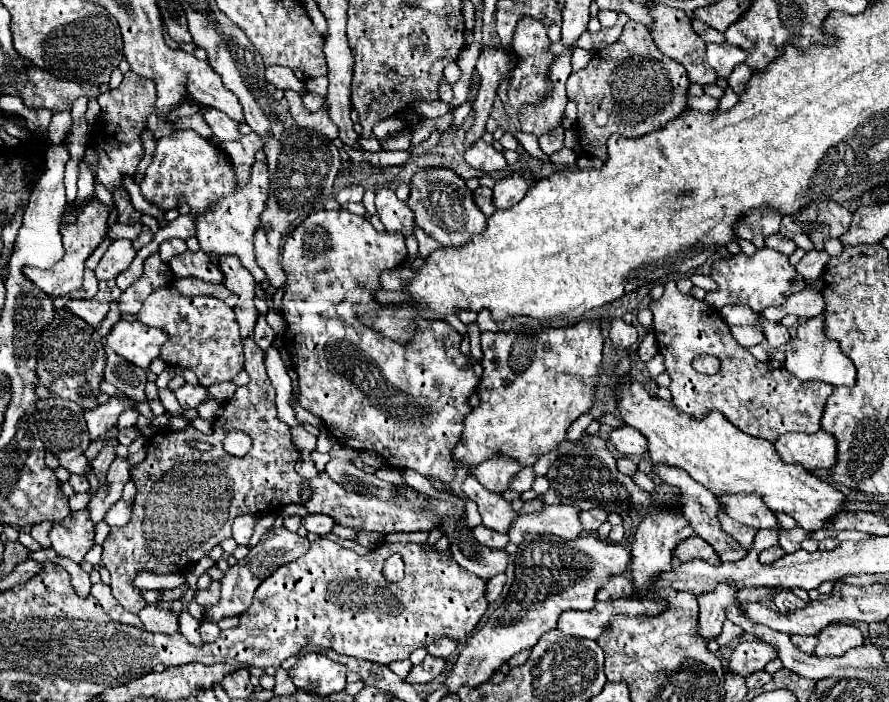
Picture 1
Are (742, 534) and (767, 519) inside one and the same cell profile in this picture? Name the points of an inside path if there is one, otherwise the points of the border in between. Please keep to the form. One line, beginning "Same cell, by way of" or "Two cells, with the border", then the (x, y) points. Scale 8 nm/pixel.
Two cells, with the border (719, 501), (725, 504), (725, 511), (734, 520), (737, 520), (738, 522), (740, 522), (740, 524), (745, 524), (746, 526), (759, 530)

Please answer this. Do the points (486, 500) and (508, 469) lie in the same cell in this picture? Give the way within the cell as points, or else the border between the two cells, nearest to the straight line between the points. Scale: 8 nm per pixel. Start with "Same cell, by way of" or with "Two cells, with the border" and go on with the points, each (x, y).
Two cells, with the border (470, 474), (474, 476), (474, 478), (477, 478), (478, 482), (480, 482), (480, 484), (482, 484), (482, 486), (484, 486), (486, 490), (502, 494)

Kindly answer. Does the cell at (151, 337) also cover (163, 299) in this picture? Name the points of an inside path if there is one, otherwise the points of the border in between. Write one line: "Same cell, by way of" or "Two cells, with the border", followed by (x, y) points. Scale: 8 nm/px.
Two cells, with the border (136, 320), (143, 322), (146, 326), (161, 328), (168, 334), (168, 341), (161, 349), (161, 357)

